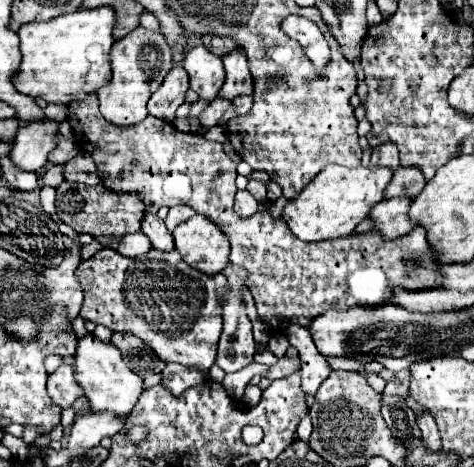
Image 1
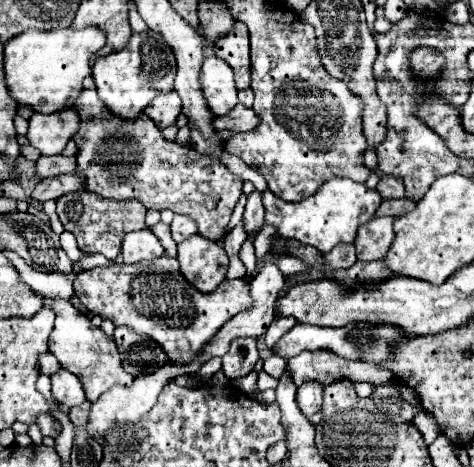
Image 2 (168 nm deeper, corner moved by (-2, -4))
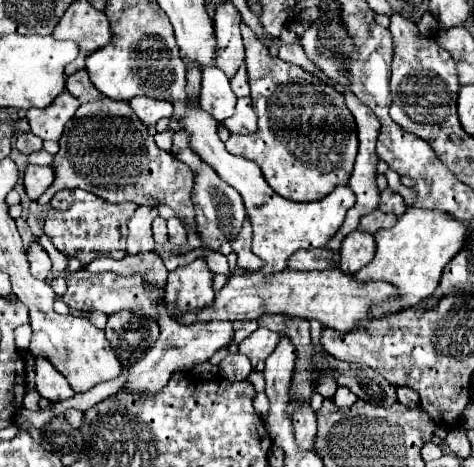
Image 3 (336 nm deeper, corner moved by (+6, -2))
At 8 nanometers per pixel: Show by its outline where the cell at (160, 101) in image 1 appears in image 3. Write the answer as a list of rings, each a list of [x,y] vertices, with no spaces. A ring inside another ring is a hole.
[[[136,96],[136,98],[132,98],[130,106],[134,108],[136,116],[146,126],[154,126],[160,118],[172,116],[172,110],[174,110],[168,100],[156,100],[156,98],[148,98],[148,96]]]

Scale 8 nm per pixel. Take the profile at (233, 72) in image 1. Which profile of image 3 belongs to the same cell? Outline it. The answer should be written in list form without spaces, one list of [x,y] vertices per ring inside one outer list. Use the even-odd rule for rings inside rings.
[[[222,2],[214,16],[214,36],[216,36],[216,58],[214,64],[226,72],[228,78],[244,64],[244,44],[240,36],[240,12],[230,4]]]

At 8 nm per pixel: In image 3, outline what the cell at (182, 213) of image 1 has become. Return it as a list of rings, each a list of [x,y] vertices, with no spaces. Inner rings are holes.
[[[170,218],[170,220],[168,220],[168,240],[170,240],[172,244],[178,244],[178,246],[186,244],[186,230],[184,230],[184,226],[180,224],[178,218]]]

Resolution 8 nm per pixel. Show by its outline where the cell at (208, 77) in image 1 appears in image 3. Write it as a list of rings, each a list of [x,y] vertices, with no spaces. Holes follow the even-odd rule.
[[[218,66],[202,68],[202,88],[200,88],[200,106],[214,116],[218,122],[234,114],[236,96],[230,88],[230,80]]]

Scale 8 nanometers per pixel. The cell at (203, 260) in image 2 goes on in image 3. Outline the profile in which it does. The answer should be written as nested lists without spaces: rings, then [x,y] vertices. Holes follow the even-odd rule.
[[[196,258],[194,262],[170,272],[166,282],[168,308],[188,312],[208,306],[214,300],[212,278],[214,272],[208,268],[208,262],[204,258]]]

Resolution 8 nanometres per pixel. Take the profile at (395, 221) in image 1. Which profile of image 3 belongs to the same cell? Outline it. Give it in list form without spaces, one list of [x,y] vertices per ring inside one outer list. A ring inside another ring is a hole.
[[[354,230],[348,234],[340,248],[340,270],[346,274],[356,274],[362,266],[366,266],[376,252],[376,240],[374,234]]]

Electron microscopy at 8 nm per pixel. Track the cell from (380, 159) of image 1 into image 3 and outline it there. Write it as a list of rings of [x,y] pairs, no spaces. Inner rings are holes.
[[[386,188],[386,190],[380,192],[380,210],[394,212],[396,216],[400,216],[400,214],[406,212],[406,204],[404,204],[404,200],[402,200],[400,194],[396,194],[396,192],[392,192],[392,190]]]

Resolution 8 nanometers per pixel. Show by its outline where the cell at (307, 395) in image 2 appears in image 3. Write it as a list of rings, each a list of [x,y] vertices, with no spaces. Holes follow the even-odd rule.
[[[302,404],[296,414],[292,414],[292,424],[294,424],[294,436],[300,448],[304,450],[314,450],[312,442],[316,438],[316,414],[308,404]]]

